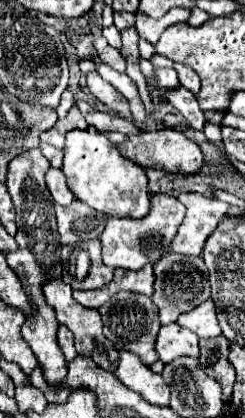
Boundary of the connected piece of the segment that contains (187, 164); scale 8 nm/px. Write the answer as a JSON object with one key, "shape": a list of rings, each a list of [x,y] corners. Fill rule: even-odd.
{"shape":[[[157,130],[157,132],[143,132],[143,136],[131,136],[123,144],[117,146],[123,156],[133,160],[139,166],[167,170],[167,172],[181,172],[181,174],[197,174],[205,166],[205,156],[201,148],[189,140],[183,132],[177,130]]]}

